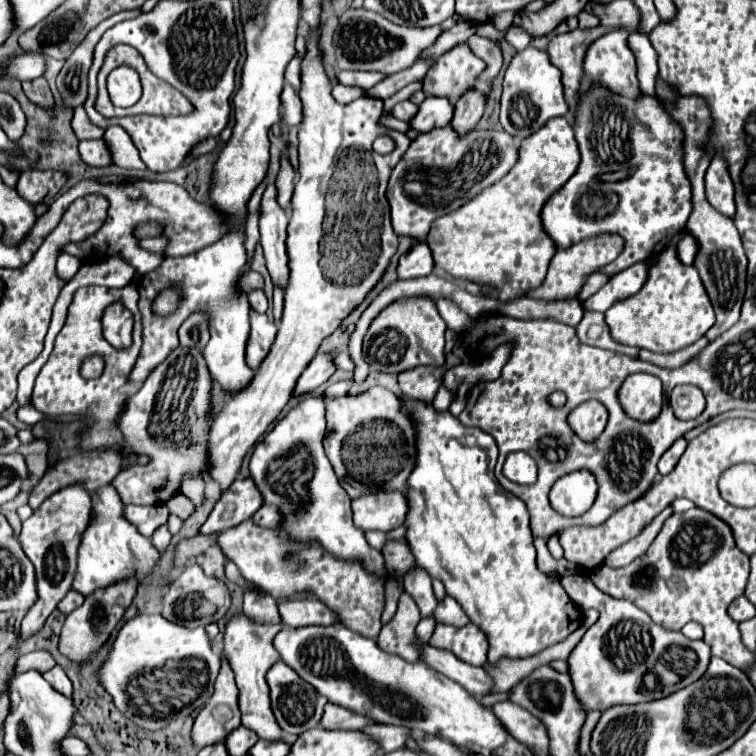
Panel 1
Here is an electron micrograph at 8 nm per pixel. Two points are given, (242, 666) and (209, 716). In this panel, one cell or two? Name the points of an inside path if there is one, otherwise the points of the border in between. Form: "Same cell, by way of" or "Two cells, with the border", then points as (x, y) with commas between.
Two cells, with the border (223, 658), (227, 659), (227, 662), (229, 663), (231, 670), (233, 670), (236, 685), (239, 689), (238, 701), (239, 708), (242, 714), (242, 725)

